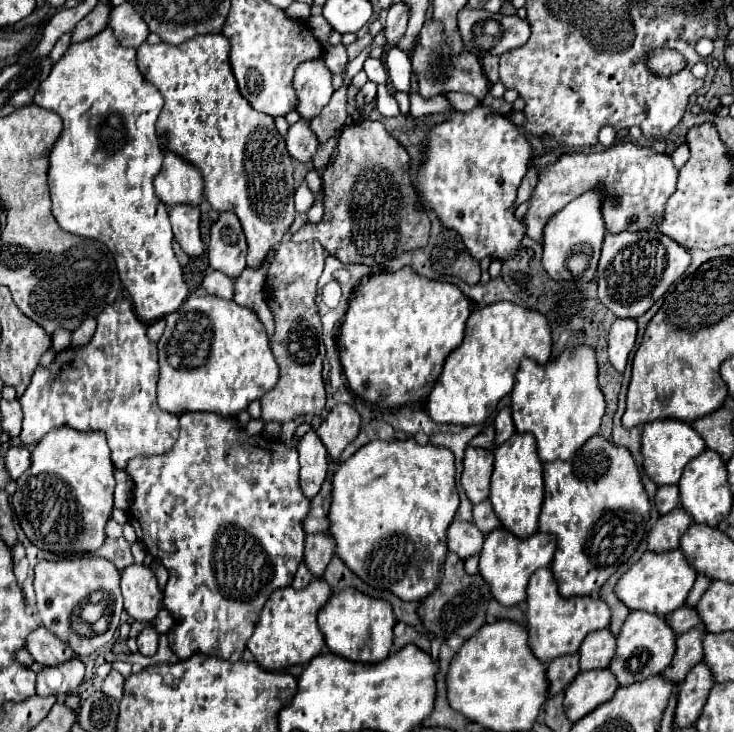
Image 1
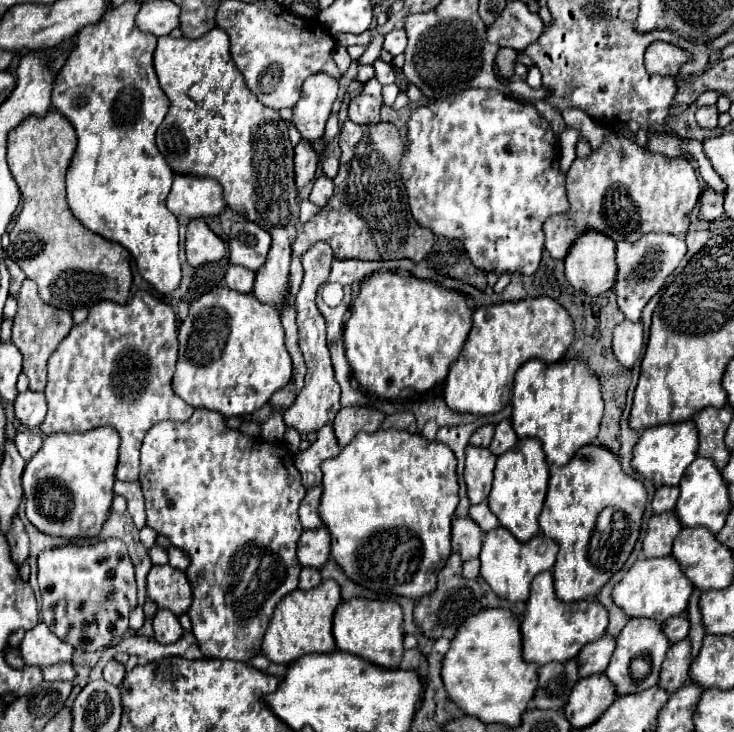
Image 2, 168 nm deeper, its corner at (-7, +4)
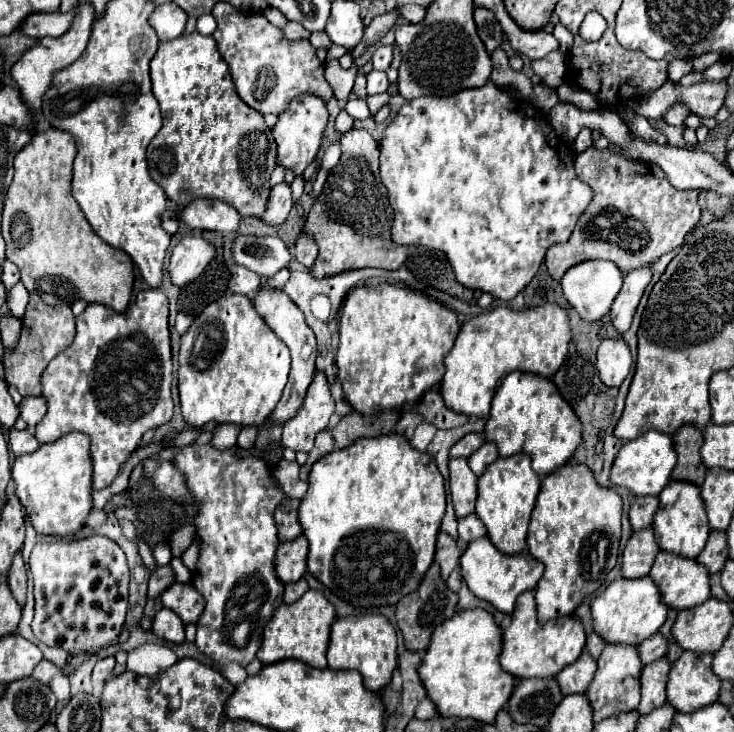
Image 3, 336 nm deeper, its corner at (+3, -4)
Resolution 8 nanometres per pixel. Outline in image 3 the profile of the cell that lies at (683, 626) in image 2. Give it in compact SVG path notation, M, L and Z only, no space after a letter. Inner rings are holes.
M656 632L654 636L650 636L650 640L644 640L642 644L638 644L638 652L642 656L642 664L650 664L666 656L668 640L660 632Z

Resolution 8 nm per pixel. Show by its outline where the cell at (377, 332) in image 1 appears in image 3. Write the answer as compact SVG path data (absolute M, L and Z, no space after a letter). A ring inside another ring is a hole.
M388 282L354 288L340 310L340 344L336 352L338 378L346 400L356 412L366 416L400 408L408 402L418 402L426 390L440 386L444 376L444 356L454 346L458 328L458 316L452 308L446 308L410 288Z

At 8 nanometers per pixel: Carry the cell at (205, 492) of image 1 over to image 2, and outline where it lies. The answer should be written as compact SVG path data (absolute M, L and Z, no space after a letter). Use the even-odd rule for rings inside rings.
M196 408L194 414L186 420L186 422L160 422L156 426L150 428L150 432L146 434L144 442L142 442L142 456L140 456L140 476L138 476L140 484L142 484L142 492L144 492L144 500L146 500L146 516L148 516L148 526L154 528L158 534L164 534L170 538L170 542L176 548L186 550L186 554L190 556L190 566L186 570L188 580L192 584L192 592L194 592L194 602L188 610L190 618L192 618L192 632L198 640L198 646L202 650L202 654L206 658L220 658L220 660L240 660L240 662L248 662L254 656L258 656L262 652L262 638L264 632L270 624L272 612L276 608L276 604L292 590L298 588L298 574L302 570L298 558L296 558L296 548L298 548L298 538L302 534L302 526L298 520L298 506L306 494L306 488L302 486L302 478L298 468L294 466L294 456L288 450L286 444L282 442L264 442L260 438L248 438L244 434L240 434L238 430L230 430L224 424L224 416L220 416L218 412L212 410L202 410Z

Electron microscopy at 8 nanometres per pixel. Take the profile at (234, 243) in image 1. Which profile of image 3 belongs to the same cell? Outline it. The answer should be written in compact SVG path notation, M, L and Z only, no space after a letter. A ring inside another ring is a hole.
M240 234L232 244L232 258L238 266L256 272L262 278L272 278L292 260L288 246L278 236Z

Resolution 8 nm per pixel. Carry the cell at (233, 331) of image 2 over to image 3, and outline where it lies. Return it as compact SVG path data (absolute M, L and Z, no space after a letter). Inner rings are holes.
M224 294L208 304L180 340L178 396L186 424L232 422L260 426L270 416L286 386L290 354L258 316L248 296Z

